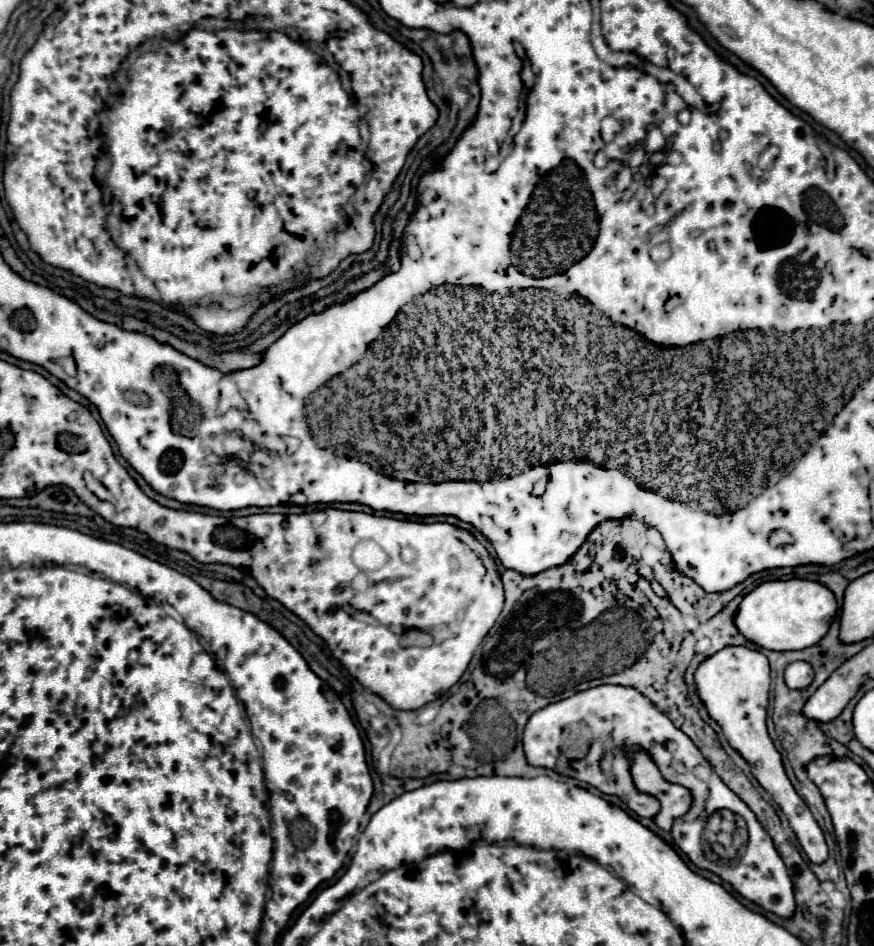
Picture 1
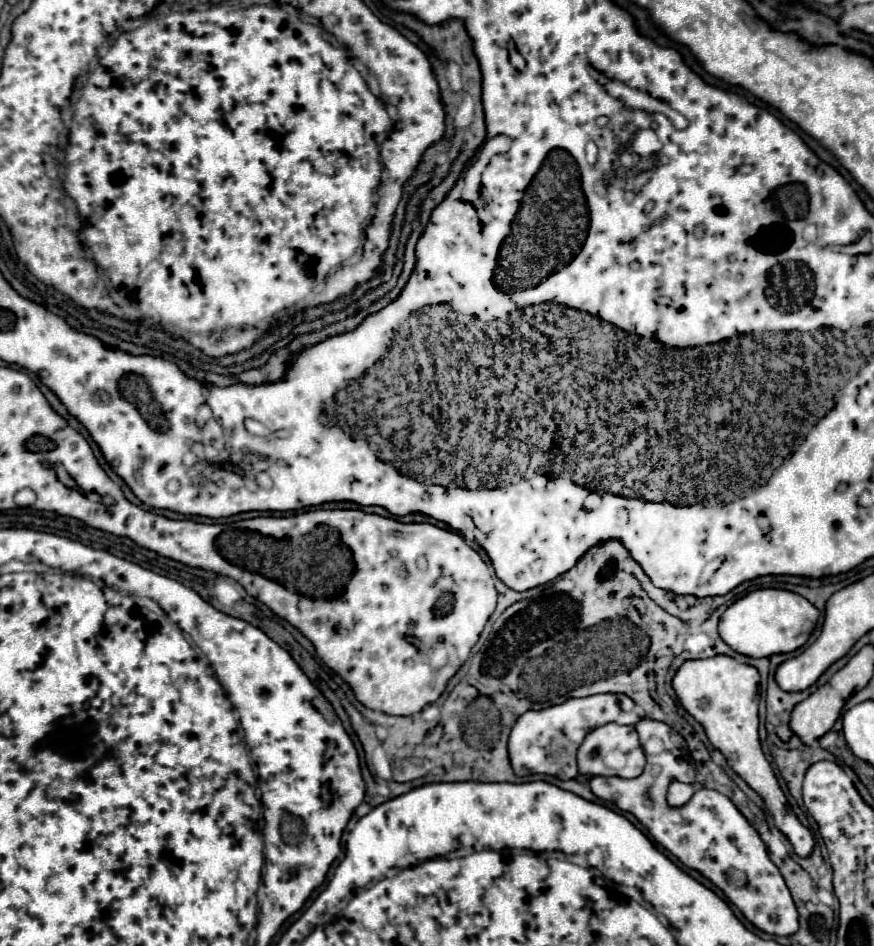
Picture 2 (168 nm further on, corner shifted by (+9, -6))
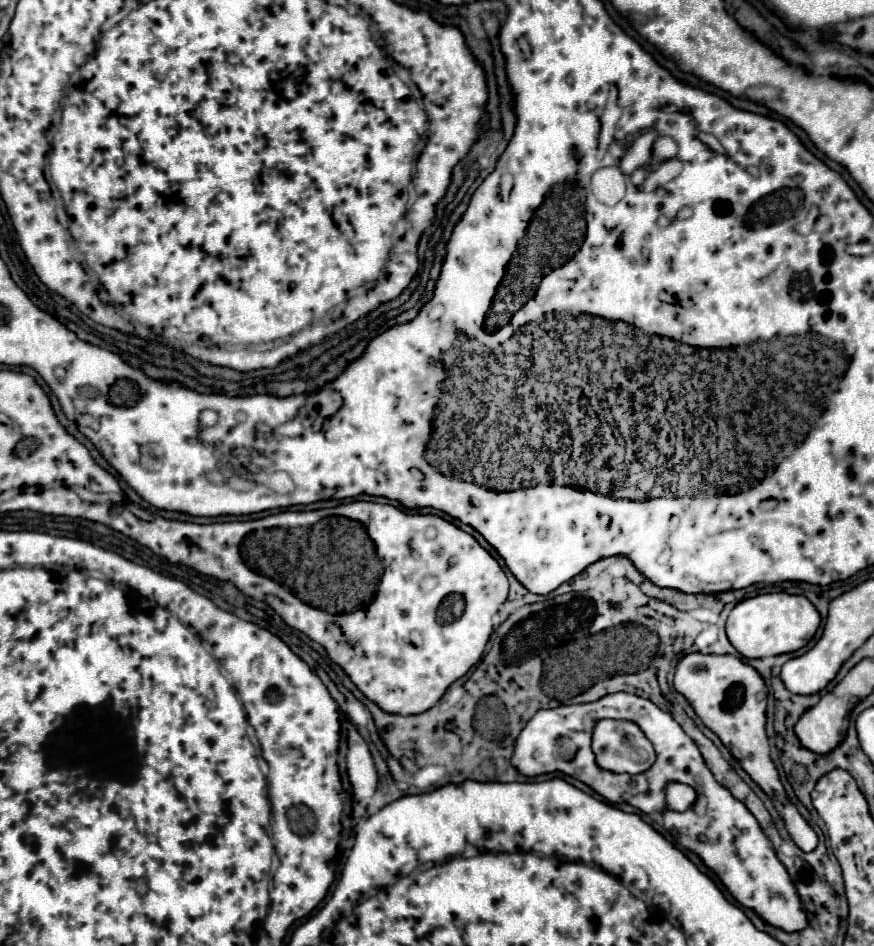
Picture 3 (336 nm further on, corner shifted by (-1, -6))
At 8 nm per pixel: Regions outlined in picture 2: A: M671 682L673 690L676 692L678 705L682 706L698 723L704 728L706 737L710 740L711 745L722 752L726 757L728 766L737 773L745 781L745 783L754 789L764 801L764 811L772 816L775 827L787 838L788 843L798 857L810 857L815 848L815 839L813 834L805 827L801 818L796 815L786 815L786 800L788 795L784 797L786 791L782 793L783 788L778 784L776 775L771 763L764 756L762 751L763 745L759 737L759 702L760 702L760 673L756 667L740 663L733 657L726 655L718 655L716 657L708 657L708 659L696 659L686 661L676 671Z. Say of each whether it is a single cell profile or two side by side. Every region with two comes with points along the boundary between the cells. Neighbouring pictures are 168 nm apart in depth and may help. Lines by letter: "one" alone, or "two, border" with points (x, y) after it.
A: one

